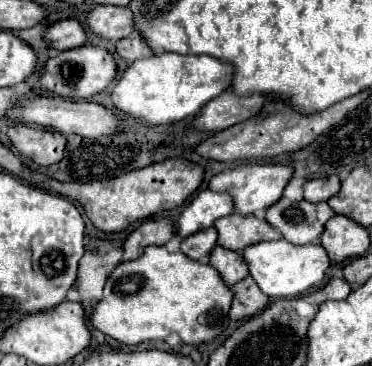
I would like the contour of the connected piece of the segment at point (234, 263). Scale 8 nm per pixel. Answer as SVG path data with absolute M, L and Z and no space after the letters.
M216 246L210 252L210 262L208 262L214 270L218 270L218 274L222 276L224 284L234 286L236 282L240 282L242 278L248 276L248 268L244 266L242 254L232 252L232 250L224 250L220 246Z

